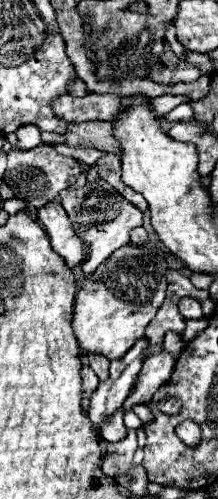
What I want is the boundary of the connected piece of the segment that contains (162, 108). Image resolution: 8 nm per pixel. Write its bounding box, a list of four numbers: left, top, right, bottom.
[151,96,189,118]

